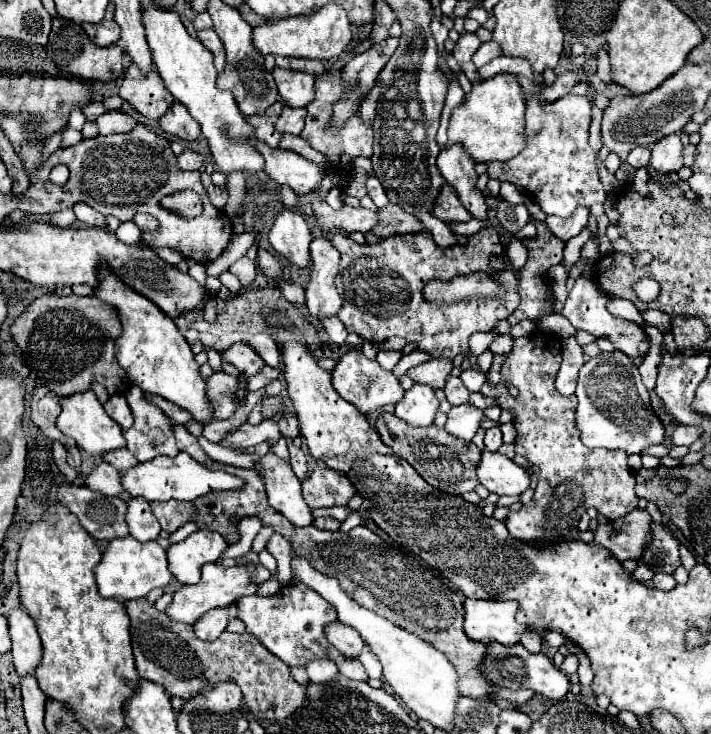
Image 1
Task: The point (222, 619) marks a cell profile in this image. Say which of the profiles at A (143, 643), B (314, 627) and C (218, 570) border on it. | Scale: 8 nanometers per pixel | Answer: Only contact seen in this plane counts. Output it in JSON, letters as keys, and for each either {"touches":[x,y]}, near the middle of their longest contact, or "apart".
{"A":{"touches":[205,639]},"B":{"touches":[238,609]},"C":{"touches":[214,608]}}

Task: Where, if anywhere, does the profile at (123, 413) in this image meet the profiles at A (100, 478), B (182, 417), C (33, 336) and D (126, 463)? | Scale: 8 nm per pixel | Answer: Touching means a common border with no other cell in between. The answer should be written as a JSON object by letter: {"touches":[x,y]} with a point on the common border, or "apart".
{"A":"apart","B":"apart","C":{"touches":[117,393]},"D":"apart"}

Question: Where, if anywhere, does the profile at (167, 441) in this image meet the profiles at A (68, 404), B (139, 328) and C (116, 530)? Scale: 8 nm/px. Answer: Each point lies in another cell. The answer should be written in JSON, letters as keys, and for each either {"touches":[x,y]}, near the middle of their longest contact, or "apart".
{"A":{"touches":[124,438]},"B":{"touches":[140,388]},"C":"apart"}

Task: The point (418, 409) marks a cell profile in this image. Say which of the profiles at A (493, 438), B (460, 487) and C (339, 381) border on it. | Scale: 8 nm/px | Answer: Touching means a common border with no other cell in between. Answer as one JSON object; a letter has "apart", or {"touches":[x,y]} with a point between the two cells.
{"A":"apart","B":{"touches":[409,423]},"C":{"touches":[401,398]}}

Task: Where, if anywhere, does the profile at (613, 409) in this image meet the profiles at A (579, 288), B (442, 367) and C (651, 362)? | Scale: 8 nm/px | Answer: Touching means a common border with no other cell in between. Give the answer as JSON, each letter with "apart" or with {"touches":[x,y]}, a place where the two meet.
{"A":{"touches":[624,353]},"B":"apart","C":{"touches":[642,381]}}

